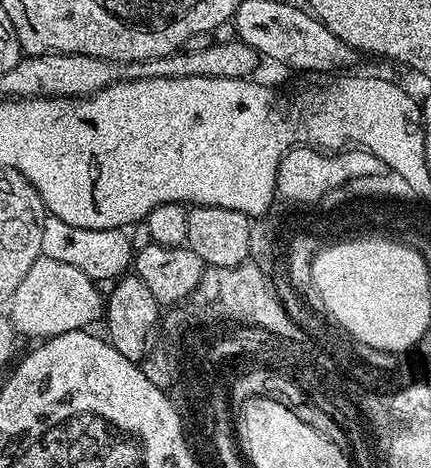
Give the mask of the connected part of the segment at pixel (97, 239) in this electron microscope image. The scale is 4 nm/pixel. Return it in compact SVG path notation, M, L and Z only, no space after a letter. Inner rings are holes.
M45 216L43 223L43 249L41 256L72 264L80 268L96 283L106 283L121 278L129 272L134 261L134 246L123 228L114 230L83 229L69 225L61 218Z

